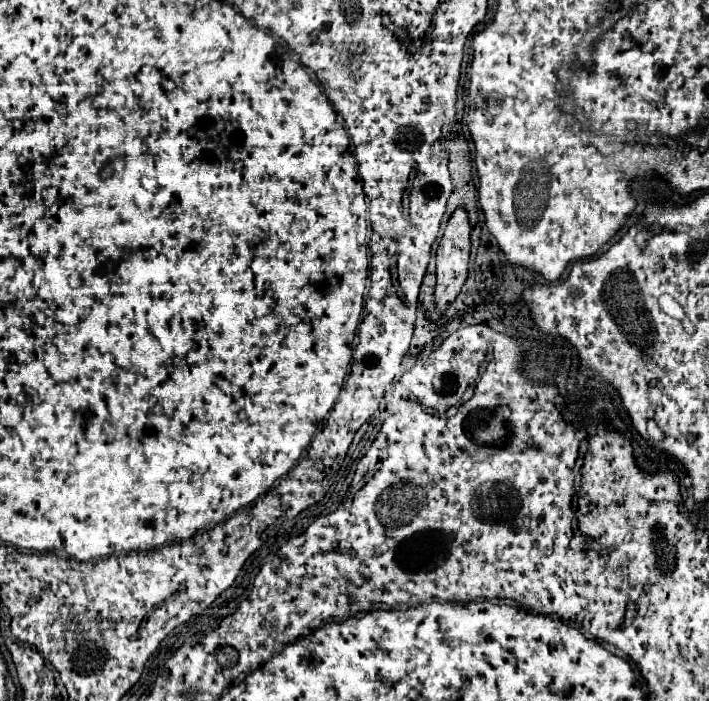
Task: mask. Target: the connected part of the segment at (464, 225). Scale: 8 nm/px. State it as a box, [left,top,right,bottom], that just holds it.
[434,207,470,313]

